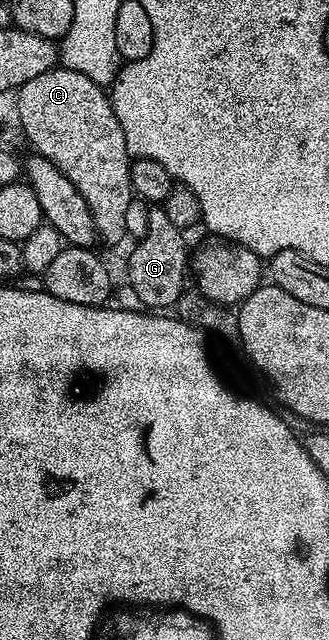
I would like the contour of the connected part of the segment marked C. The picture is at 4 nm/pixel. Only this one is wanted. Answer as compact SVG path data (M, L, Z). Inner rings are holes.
M55 68L44 72L44 76L36 76L36 80L28 80L16 91L18 97L18 122L26 133L33 149L44 155L72 184L78 186L80 196L90 209L94 221L94 232L99 239L106 242L118 242L127 237L124 228L124 216L132 197L130 189L131 157L124 140L124 128L120 128L120 120L116 120L114 109L110 103L110 95L103 87L95 84L94 79L76 72L73 68Z

